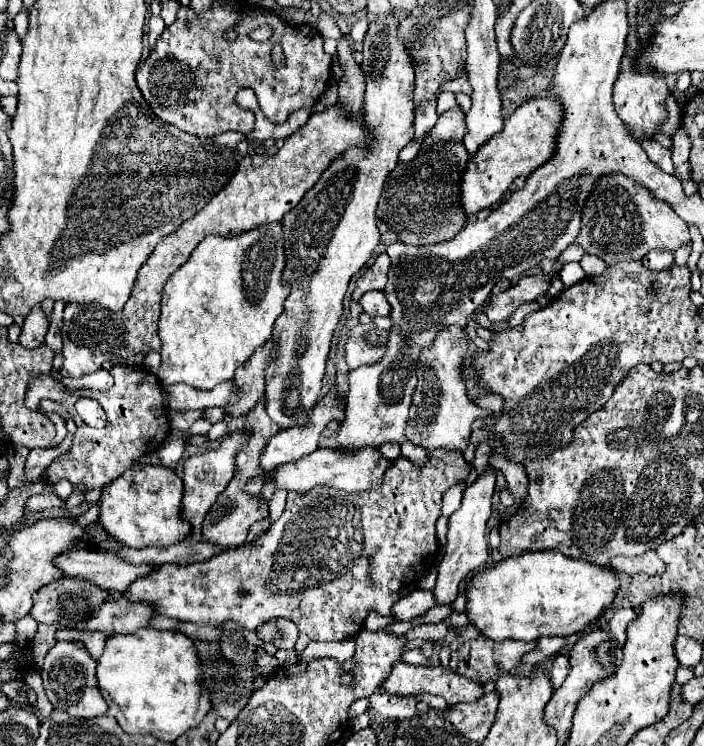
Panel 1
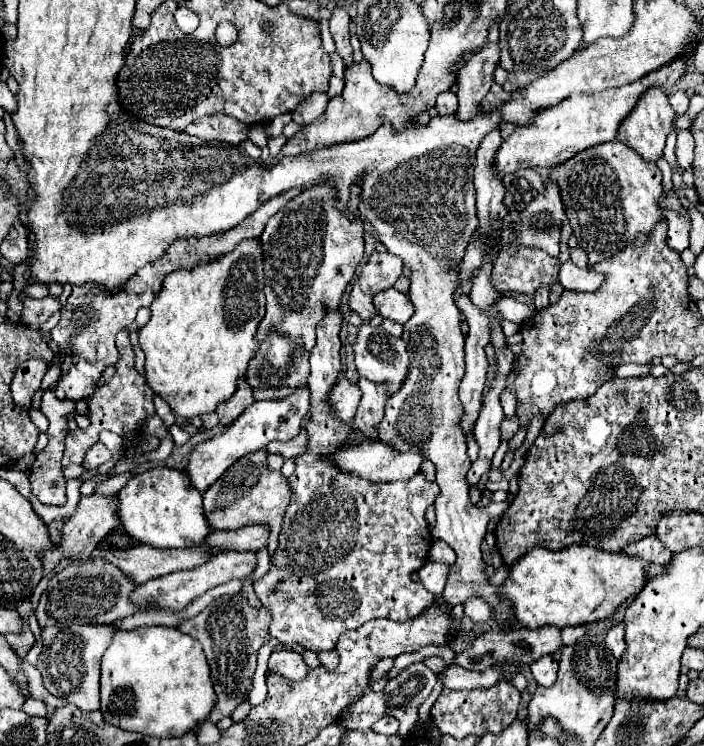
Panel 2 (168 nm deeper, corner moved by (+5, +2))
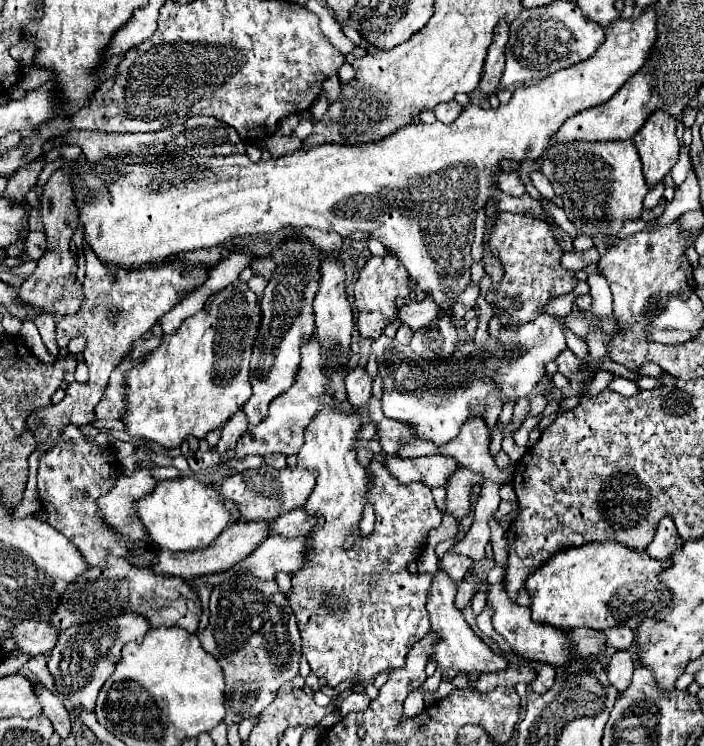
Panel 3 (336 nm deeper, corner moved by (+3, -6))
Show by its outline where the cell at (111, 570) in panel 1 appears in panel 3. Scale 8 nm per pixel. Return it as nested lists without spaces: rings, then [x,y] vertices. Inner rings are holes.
[[[237,521],[231,527],[227,527],[227,531],[223,531],[223,535],[219,535],[219,539],[215,539],[215,543],[211,543],[211,547],[207,547],[203,551],[189,551],[189,553],[173,553],[167,549],[161,551],[159,561],[153,567],[153,571],[163,573],[163,575],[175,575],[175,577],[181,577],[187,581],[193,581],[203,575],[223,573],[223,571],[229,571],[235,563],[243,561],[247,555],[251,555],[251,551],[255,551],[255,547],[269,535],[271,535],[271,531],[267,531],[267,521],[257,521],[257,523]]]

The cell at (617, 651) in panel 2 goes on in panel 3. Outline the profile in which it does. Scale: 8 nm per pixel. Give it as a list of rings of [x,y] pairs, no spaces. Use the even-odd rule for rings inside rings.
[[[615,651],[611,655],[611,665],[607,667],[607,679],[617,689],[617,695],[621,695],[629,687],[633,671],[635,667],[629,651]]]

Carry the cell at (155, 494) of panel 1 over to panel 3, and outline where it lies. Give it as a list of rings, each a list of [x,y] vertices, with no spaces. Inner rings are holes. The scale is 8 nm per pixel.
[[[193,477],[161,481],[153,493],[135,503],[135,515],[145,523],[151,539],[171,551],[195,551],[209,547],[223,529],[239,521],[239,507],[223,499],[217,489]]]

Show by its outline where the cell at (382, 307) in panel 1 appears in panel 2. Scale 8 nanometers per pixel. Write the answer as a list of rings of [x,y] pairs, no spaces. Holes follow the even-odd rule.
[[[385,289],[373,297],[373,305],[377,313],[385,319],[393,319],[397,323],[405,323],[413,315],[413,305],[409,297],[397,289]]]

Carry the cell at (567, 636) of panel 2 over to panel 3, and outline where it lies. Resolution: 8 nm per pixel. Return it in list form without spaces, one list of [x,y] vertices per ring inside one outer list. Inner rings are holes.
[[[613,627],[613,629],[607,629],[605,635],[609,639],[609,645],[613,649],[617,649],[617,651],[629,649],[633,645],[633,641],[635,641],[635,635],[633,635],[633,631],[629,627]]]

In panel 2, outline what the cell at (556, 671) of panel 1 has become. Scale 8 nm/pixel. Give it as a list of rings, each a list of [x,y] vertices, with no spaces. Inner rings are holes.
[[[543,655],[539,661],[535,661],[531,665],[531,673],[533,673],[537,685],[545,685],[545,687],[553,685],[557,679],[557,667],[559,667],[559,663],[553,655]]]

